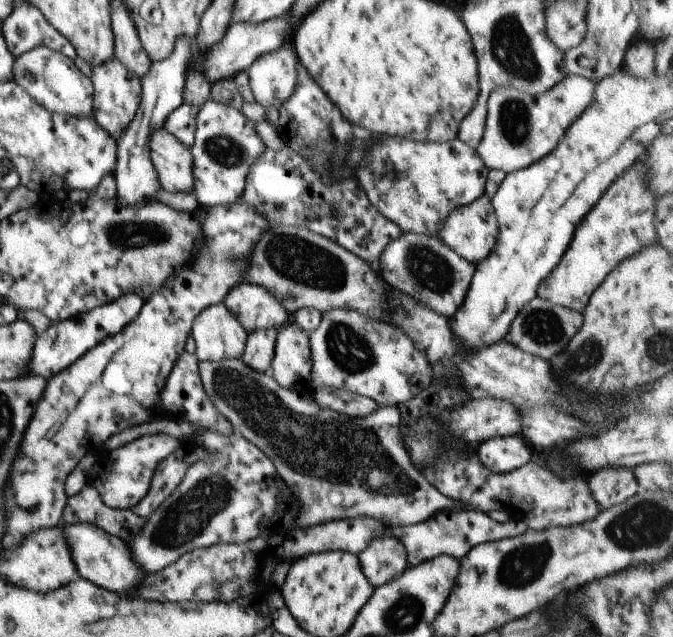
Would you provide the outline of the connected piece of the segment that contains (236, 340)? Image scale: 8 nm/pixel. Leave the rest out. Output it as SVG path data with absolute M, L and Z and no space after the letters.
M222 303L200 312L194 319L191 335L195 340L195 355L208 362L240 359L248 338L247 330Z

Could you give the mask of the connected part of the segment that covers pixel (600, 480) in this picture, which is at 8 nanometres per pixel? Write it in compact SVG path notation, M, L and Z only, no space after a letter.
M625 468L600 469L590 476L588 486L601 509L619 505L640 489L633 471Z

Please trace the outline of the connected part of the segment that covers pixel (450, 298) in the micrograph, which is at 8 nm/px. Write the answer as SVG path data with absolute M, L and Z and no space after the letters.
M403 232L390 242L374 266L392 289L404 292L432 312L450 320L462 306L475 271L475 265L446 246L439 237L413 232Z

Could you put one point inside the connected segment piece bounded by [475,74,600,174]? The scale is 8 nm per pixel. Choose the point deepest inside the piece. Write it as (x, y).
(520, 129)

